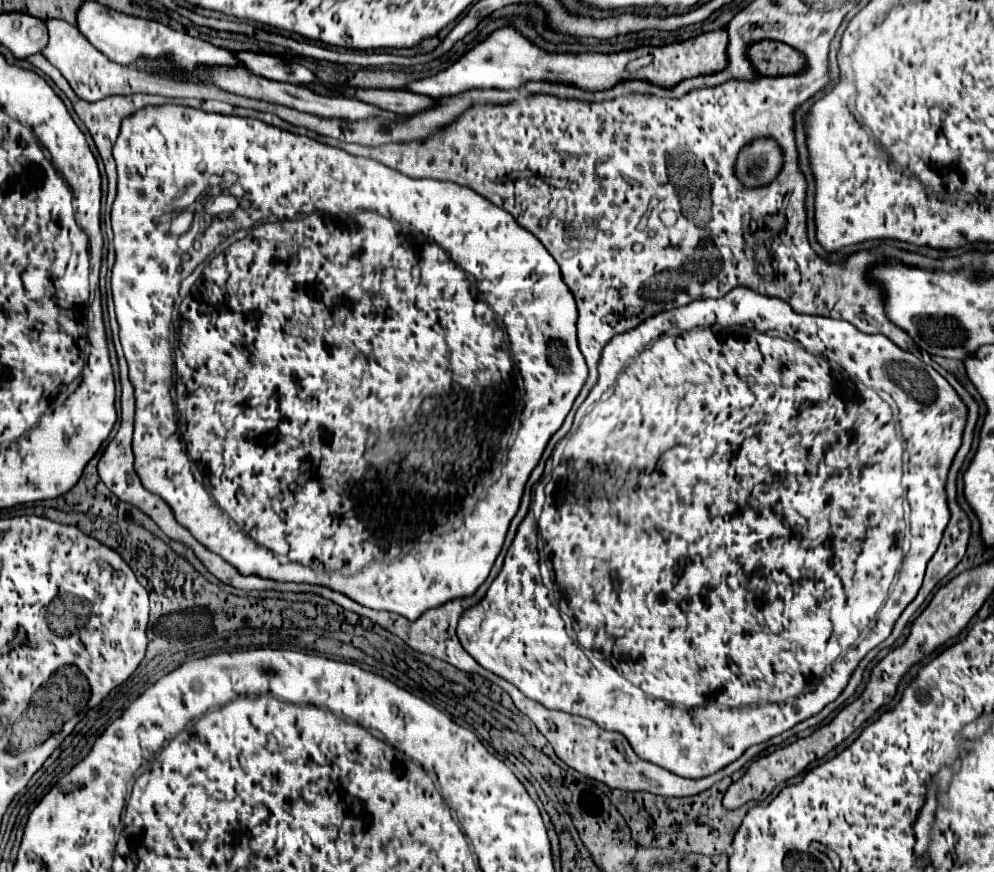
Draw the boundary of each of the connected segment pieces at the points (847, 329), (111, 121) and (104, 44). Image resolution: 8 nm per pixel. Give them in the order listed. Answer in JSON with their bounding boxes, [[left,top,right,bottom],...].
[[457,287,967,777],[57,83,191,137],[77,1,241,73]]

